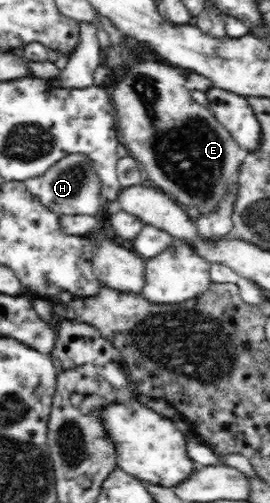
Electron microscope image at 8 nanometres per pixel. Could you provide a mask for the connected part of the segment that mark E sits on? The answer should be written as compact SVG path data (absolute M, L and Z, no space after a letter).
M139 61L116 81L112 87L112 103L117 117L117 131L122 135L123 147L142 169L148 179L168 193L180 206L195 207L200 214L216 211L220 201L230 190L231 181L237 175L240 163L247 152L242 149L231 133L214 117L212 111L198 104L184 83L186 74L179 68L163 61Z

